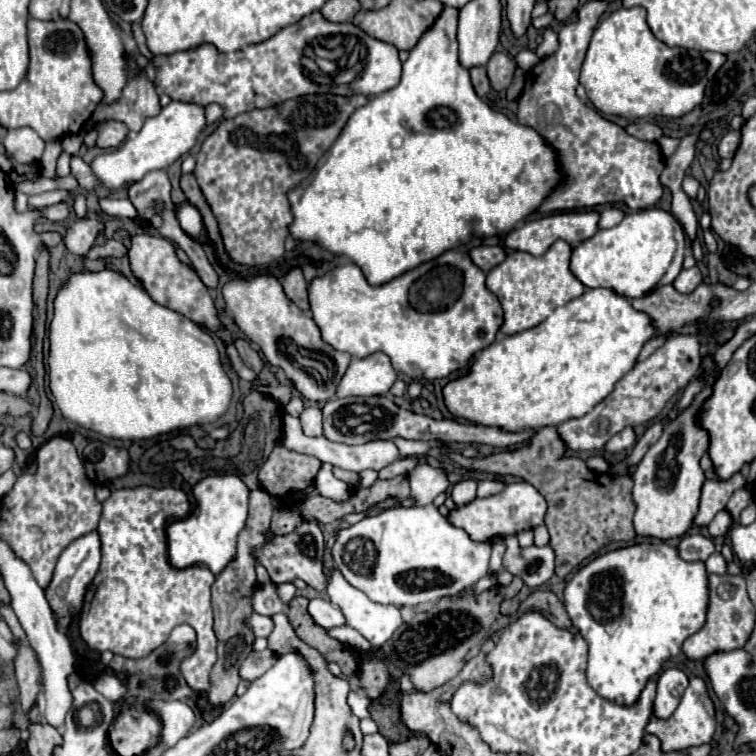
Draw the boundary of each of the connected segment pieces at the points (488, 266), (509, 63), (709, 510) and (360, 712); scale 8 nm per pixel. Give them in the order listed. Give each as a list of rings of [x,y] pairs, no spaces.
[[[495,245],[495,247],[475,247],[469,251],[471,261],[481,269],[481,271],[491,271],[493,267],[497,267],[503,259],[505,259],[505,249]]]
[[[493,53],[493,57],[487,63],[487,75],[495,91],[505,91],[513,83],[515,71],[517,71],[517,63],[505,53]]]
[[[735,473],[731,479],[727,481],[719,481],[719,479],[711,479],[705,481],[703,485],[703,493],[701,493],[701,503],[699,503],[699,513],[695,515],[695,523],[697,525],[709,525],[711,519],[725,509],[729,497],[745,487],[745,477],[741,473]]]
[[[349,691],[349,695],[347,695],[347,703],[349,703],[349,707],[351,707],[351,711],[361,719],[361,717],[369,717],[369,711],[367,711],[367,707],[369,707],[369,697],[363,693],[363,691]]]

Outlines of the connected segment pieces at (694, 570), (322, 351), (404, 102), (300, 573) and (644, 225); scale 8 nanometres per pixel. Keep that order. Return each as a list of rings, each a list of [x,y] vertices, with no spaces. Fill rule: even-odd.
[[[641,543],[625,549],[617,549],[593,559],[579,569],[565,587],[565,609],[589,643],[587,681],[605,699],[631,705],[637,701],[645,683],[659,673],[661,663],[681,651],[681,643],[705,623],[707,613],[707,571],[705,563],[685,563],[677,557],[677,549],[661,543]]]
[[[259,275],[253,279],[235,279],[223,287],[223,297],[245,337],[261,347],[271,365],[285,371],[295,391],[309,401],[335,399],[335,391],[351,363],[351,355],[321,343],[319,327],[311,313],[301,311],[293,301],[289,301],[275,277]]]
[[[443,5],[441,15],[433,21],[433,25],[421,35],[419,43],[411,49],[409,59],[403,63],[403,75],[401,75],[401,83],[373,99],[369,99],[369,103],[365,107],[359,107],[347,121],[341,137],[337,139],[337,143],[333,143],[333,147],[319,159],[317,167],[313,169],[313,173],[301,183],[299,189],[289,193],[289,201],[291,201],[291,209],[293,209],[293,225],[291,235],[299,241],[317,241],[321,247],[333,251],[335,255],[345,255],[349,257],[355,265],[359,265],[363,269],[363,275],[367,277],[369,283],[373,285],[381,285],[387,283],[391,279],[395,279],[397,275],[415,269],[417,265],[435,259],[437,255],[465,245],[473,239],[473,235],[479,237],[495,237],[495,235],[505,235],[511,229],[517,227],[517,223],[527,221],[533,213],[537,213],[537,209],[541,207],[541,203],[555,191],[561,187],[561,183],[565,183],[565,171],[561,167],[561,159],[559,153],[533,129],[527,125],[521,125],[517,121],[511,121],[507,115],[503,113],[495,113],[487,103],[483,103],[477,93],[473,91],[471,79],[469,79],[469,69],[465,69],[459,63],[457,57],[457,9]]]
[[[303,519],[295,531],[287,535],[277,535],[271,541],[265,541],[261,547],[253,551],[253,557],[259,565],[263,565],[271,577],[273,583],[287,583],[293,579],[303,579],[307,585],[311,585],[317,591],[325,591],[325,575],[323,575],[323,533],[317,525],[317,521]]]
[[[643,209],[625,215],[625,219],[611,229],[599,229],[593,237],[583,241],[581,247],[575,247],[571,271],[585,287],[605,287],[627,299],[637,299],[657,285],[673,283],[683,269],[685,247],[685,231],[671,213],[663,209]]]

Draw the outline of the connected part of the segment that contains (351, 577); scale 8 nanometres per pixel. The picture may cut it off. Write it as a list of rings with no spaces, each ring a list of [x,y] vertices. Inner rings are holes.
[[[425,505],[425,507],[393,507],[385,509],[377,515],[365,517],[359,523],[335,531],[335,545],[331,549],[335,567],[343,573],[343,577],[357,589],[369,595],[369,599],[385,605],[395,607],[409,607],[419,603],[437,601],[441,597],[459,595],[463,589],[473,587],[479,577],[483,577],[489,569],[489,557],[491,557],[491,543],[473,543],[469,535],[463,529],[453,527],[439,511],[437,507]],[[359,539],[363,547],[353,551],[349,545]]]

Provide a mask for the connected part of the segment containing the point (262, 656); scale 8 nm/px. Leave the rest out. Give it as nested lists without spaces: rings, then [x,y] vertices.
[[[265,649],[265,651],[251,651],[249,657],[239,667],[239,677],[247,679],[247,681],[239,683],[237,697],[241,697],[249,689],[251,681],[255,681],[257,677],[261,677],[267,669],[271,669],[275,665],[275,661],[277,661],[277,657],[269,649]]]

